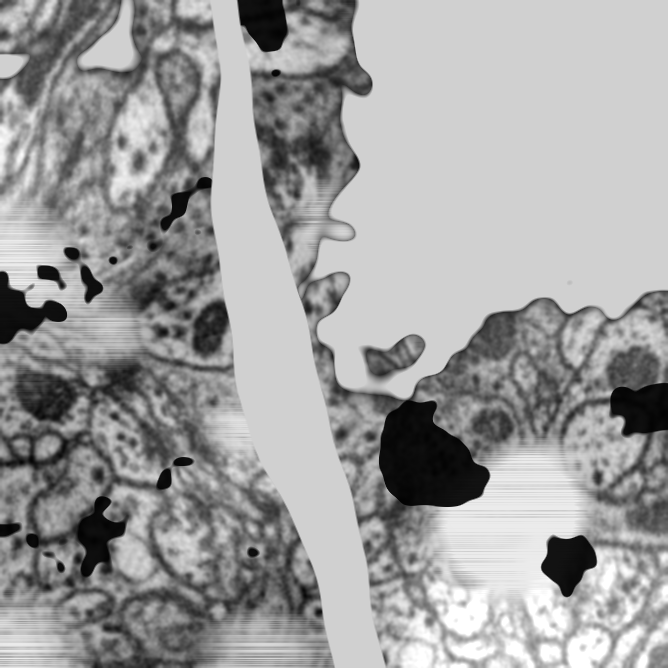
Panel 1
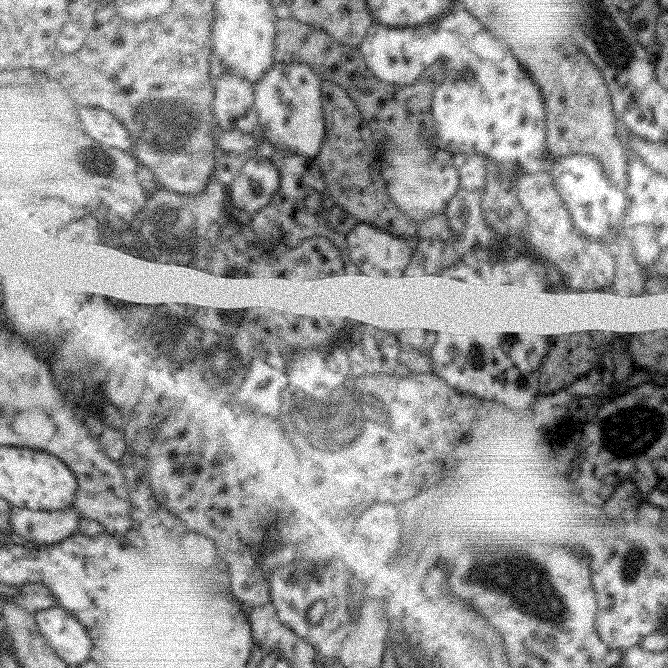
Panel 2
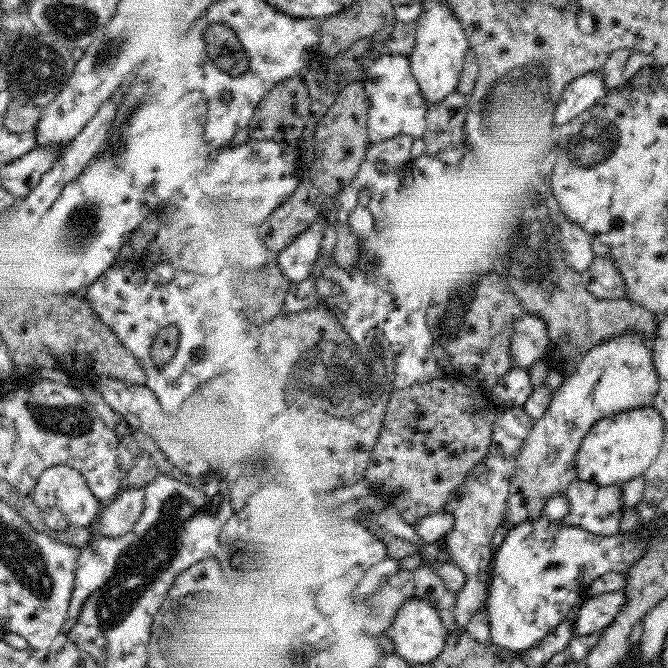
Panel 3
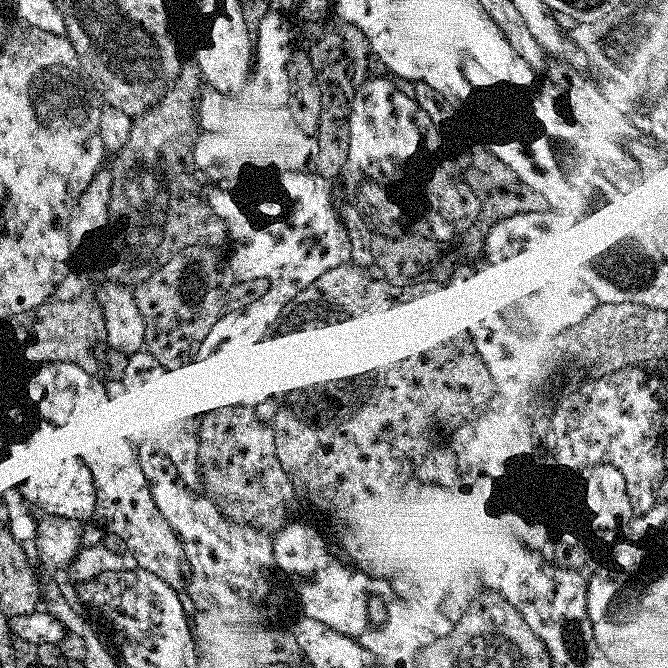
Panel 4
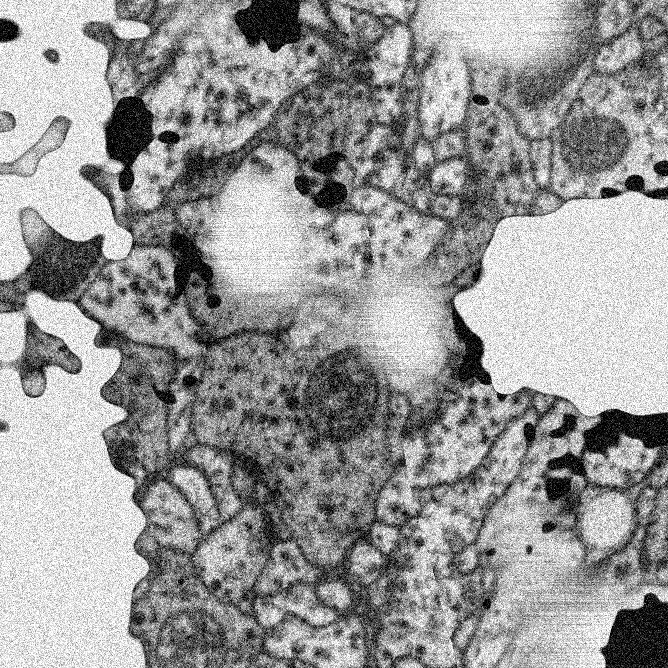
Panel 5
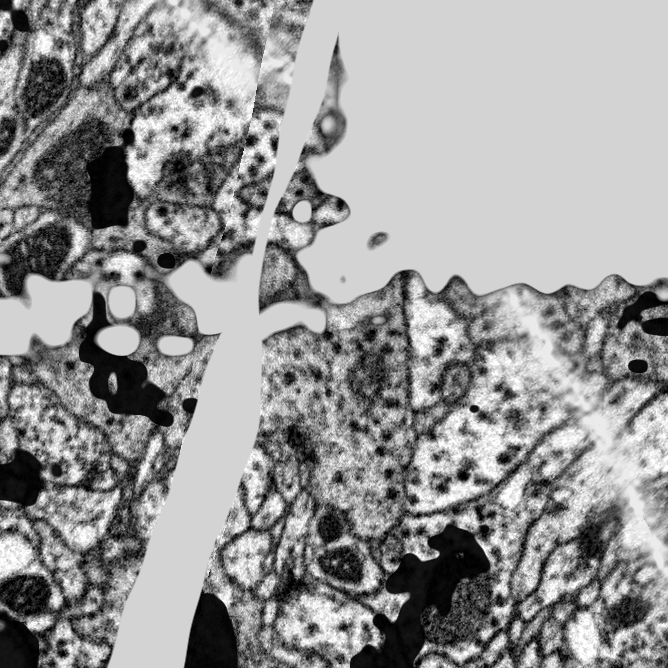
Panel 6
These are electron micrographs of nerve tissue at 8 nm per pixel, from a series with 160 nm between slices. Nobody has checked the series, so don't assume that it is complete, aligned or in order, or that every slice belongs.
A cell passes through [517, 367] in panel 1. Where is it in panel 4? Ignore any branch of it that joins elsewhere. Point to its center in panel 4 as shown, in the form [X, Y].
[126, 332]

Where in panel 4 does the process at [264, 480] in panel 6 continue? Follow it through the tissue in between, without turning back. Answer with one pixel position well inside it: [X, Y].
[554, 605]

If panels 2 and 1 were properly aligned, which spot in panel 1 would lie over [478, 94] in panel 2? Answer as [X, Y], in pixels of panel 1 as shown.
[172, 98]

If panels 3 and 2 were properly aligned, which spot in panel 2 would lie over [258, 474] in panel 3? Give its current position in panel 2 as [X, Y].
[411, 500]

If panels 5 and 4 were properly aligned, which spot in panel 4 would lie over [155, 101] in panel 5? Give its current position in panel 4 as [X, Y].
[493, 46]

